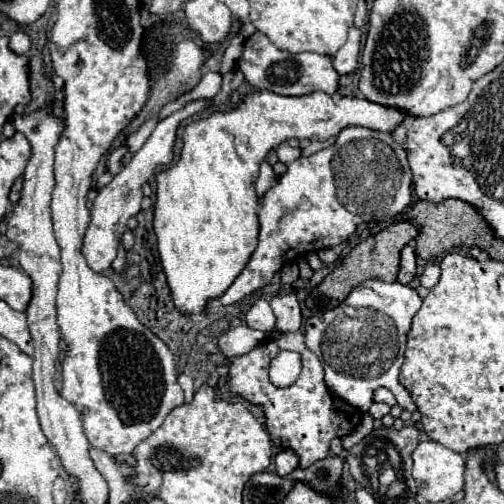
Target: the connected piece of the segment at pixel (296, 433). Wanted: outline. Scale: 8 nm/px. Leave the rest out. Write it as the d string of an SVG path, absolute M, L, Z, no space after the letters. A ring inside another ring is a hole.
M303 331L281 333L279 337L267 337L263 343L259 343L249 353L245 353L241 357L233 357L229 361L227 387L233 395L243 397L245 401L249 401L257 407L261 405L263 415L265 415L267 433L271 435L273 443L279 449L291 449L299 457L301 469L307 469L309 465L313 465L319 459L325 459L329 455L331 441L335 437L351 435L351 431L361 423L361 417L363 417L363 413L359 409L347 405L345 401L341 401L339 397L335 397L329 391L329 387L325 385L323 365L317 359L317 355L305 347ZM283 349L301 353L303 369L301 369L299 379L291 387L277 389L269 383L267 373L269 373L271 359Z

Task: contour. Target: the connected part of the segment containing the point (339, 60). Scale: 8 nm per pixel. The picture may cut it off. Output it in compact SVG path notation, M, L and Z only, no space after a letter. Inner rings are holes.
M351 27L349 37L345 45L333 55L333 67L339 75L353 73L359 63L359 51L361 51L361 29Z

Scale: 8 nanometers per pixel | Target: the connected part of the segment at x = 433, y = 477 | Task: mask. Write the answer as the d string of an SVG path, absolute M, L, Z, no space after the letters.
M423 441L413 451L413 479L417 493L431 503L447 501L463 489L465 461L437 441Z

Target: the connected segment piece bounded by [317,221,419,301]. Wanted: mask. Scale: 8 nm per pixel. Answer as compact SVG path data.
M397 221L393 225L389 225L387 229L379 231L373 237L367 237L365 241L361 241L355 249L351 249L351 253L341 261L341 265L337 265L317 287L319 293L343 301L353 287L357 287L359 283L367 281L367 279L381 279L381 281L395 281L397 279L397 271L399 271L399 259L401 259L401 249L413 241L417 237L417 227L411 221Z

